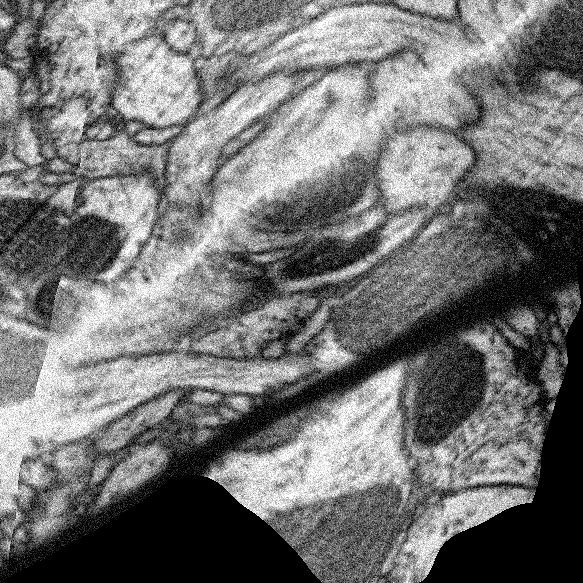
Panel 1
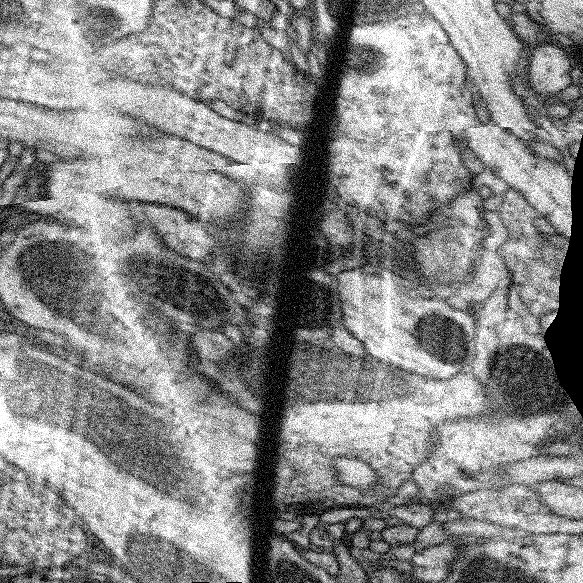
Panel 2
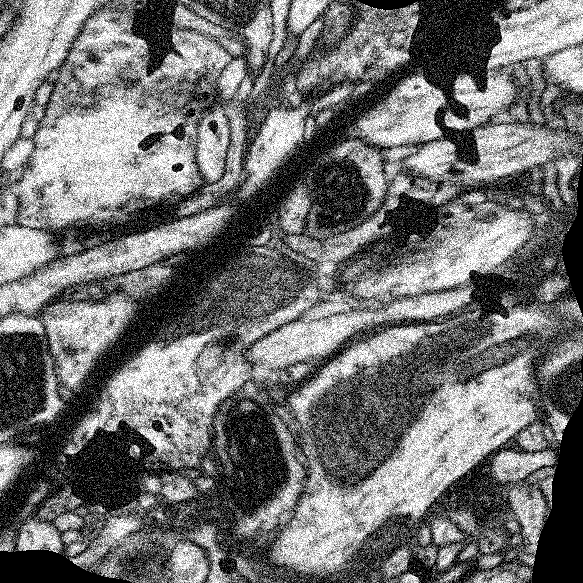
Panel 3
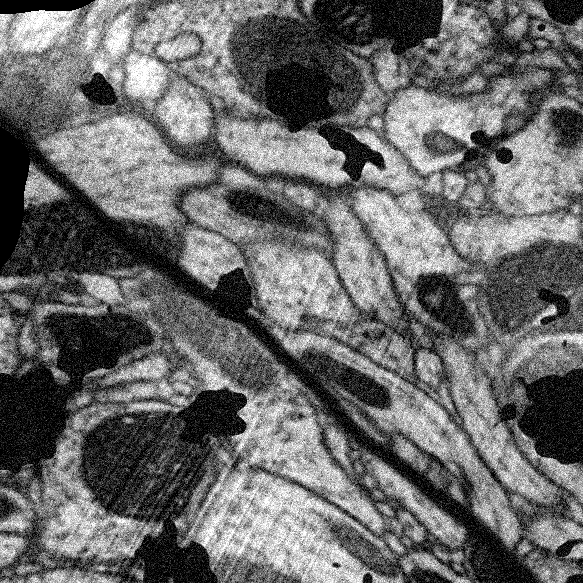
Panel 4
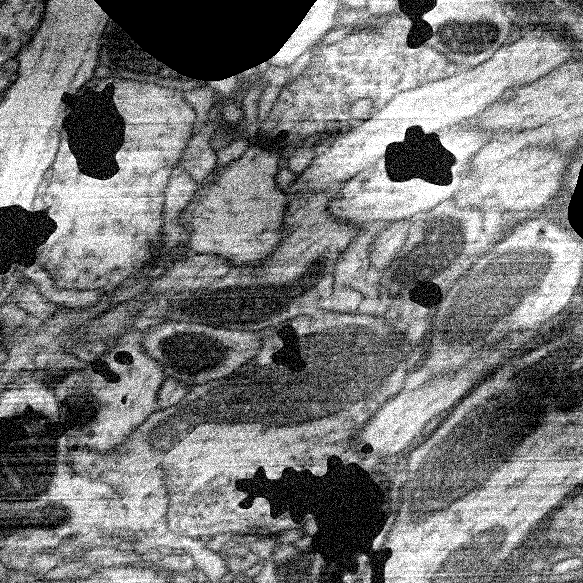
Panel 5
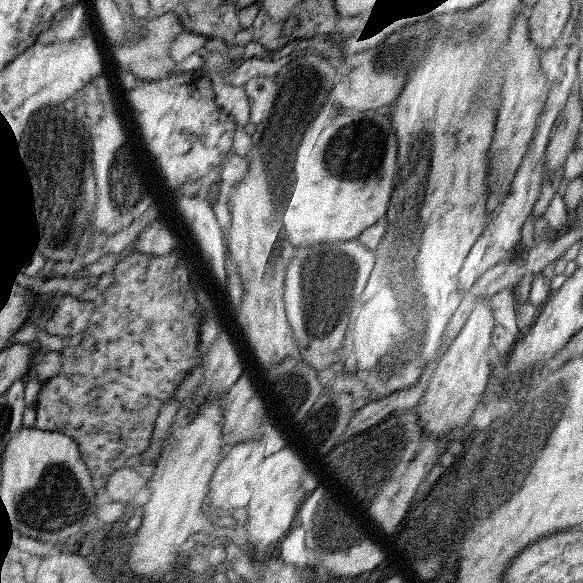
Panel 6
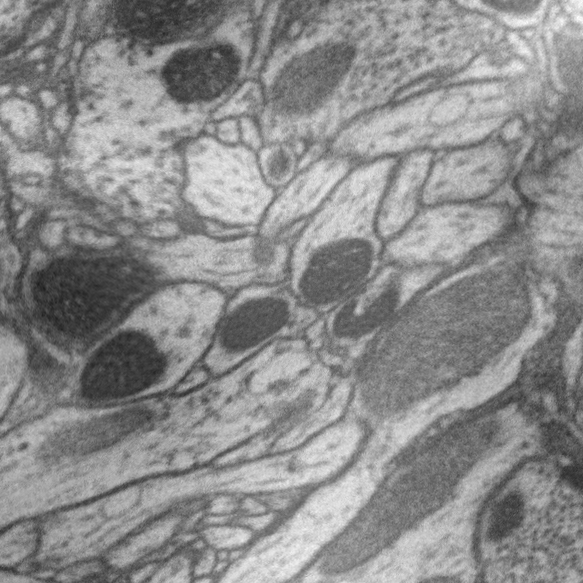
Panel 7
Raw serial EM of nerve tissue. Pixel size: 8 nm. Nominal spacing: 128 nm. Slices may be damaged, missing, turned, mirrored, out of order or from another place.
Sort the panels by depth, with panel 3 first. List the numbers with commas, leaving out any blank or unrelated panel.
3, 5, 2, 6, 7, 1, 4

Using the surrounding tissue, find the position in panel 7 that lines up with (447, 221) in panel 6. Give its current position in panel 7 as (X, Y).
(178, 446)

